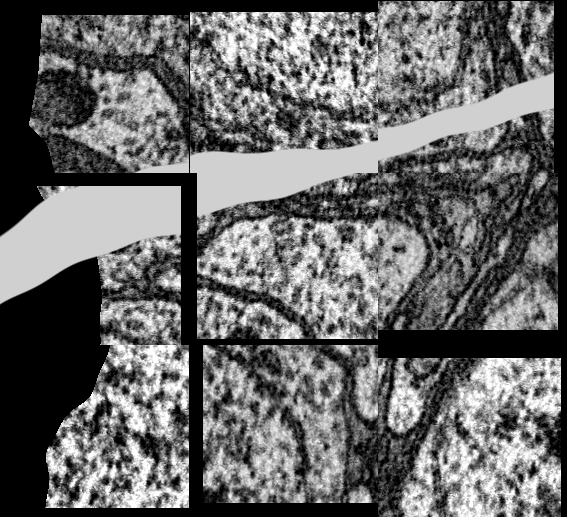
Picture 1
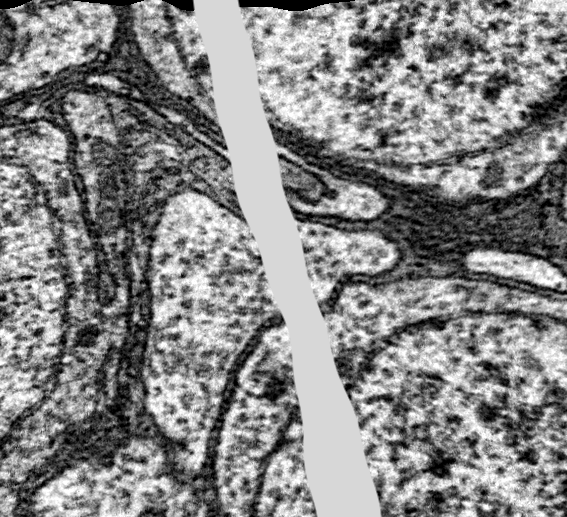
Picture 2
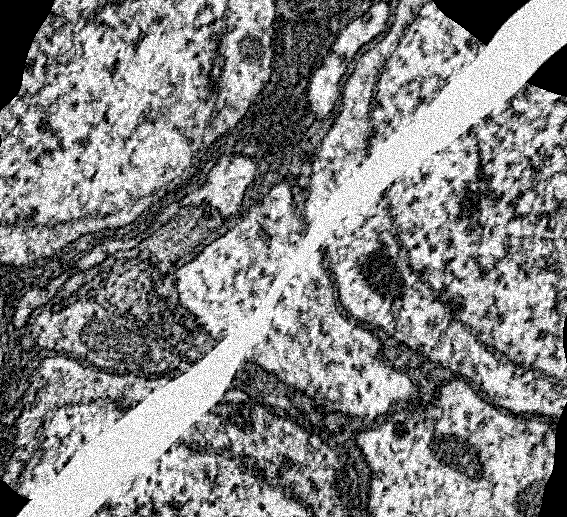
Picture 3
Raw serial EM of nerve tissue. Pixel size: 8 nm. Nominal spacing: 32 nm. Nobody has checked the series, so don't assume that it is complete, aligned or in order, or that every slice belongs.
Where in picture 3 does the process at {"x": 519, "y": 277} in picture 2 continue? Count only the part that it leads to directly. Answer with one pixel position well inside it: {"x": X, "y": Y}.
{"x": 321, "y": 97}

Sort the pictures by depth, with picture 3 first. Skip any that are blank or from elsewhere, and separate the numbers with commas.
3, 1, 2

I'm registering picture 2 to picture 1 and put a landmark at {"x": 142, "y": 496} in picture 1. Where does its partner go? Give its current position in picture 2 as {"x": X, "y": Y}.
{"x": 490, "y": 472}

